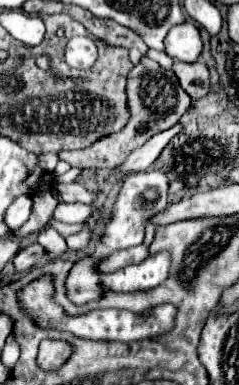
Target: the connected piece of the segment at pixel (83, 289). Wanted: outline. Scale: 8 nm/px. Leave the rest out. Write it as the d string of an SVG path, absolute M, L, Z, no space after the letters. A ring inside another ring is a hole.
M83 258L69 270L65 288L69 300L77 306L83 306L103 294L103 288L99 284L99 274L95 272L95 264L97 258Z

